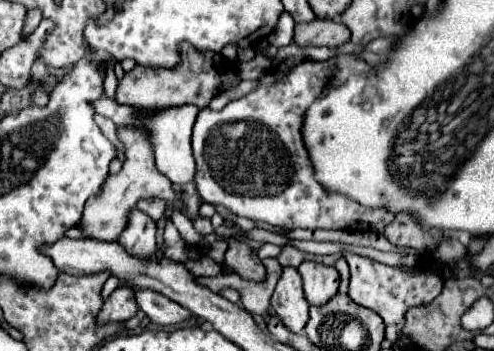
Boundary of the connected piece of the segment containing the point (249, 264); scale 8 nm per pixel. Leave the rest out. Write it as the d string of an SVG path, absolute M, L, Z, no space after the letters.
M236 239L230 241L230 249L226 251L226 261L224 267L238 273L246 281L264 281L266 279L266 269L262 261L256 257L256 253L246 245Z

